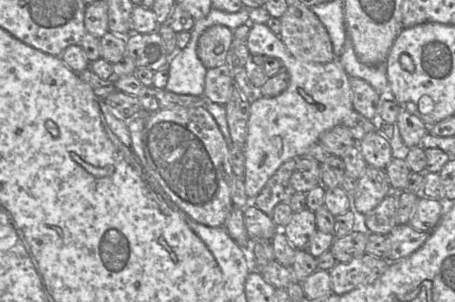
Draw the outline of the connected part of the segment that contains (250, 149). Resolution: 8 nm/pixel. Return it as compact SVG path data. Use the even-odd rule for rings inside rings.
M265 24L251 25L246 45L251 54L279 59L290 75L290 84L281 94L276 97L255 96L250 102L247 139L243 147L243 181L246 194L252 200L284 162L306 155L325 131L342 125L354 108L350 77L337 60L318 64L295 58Z

